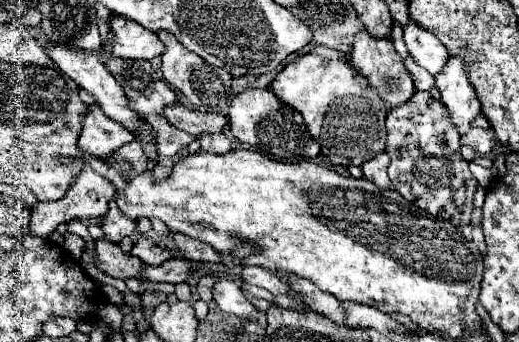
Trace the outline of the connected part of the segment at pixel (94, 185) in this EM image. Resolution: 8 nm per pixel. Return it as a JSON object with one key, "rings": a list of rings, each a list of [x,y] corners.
{"rings":[[[89,165],[83,167],[83,171],[79,173],[77,181],[71,185],[71,189],[67,191],[67,195],[59,201],[53,201],[53,203],[43,203],[39,201],[31,211],[33,211],[33,217],[31,217],[31,233],[37,235],[37,237],[43,237],[47,239],[51,235],[51,231],[55,231],[55,227],[63,221],[71,221],[71,219],[79,219],[79,221],[87,221],[87,219],[101,219],[105,217],[107,213],[107,203],[113,199],[113,193],[111,193],[111,183],[95,173]]]}

